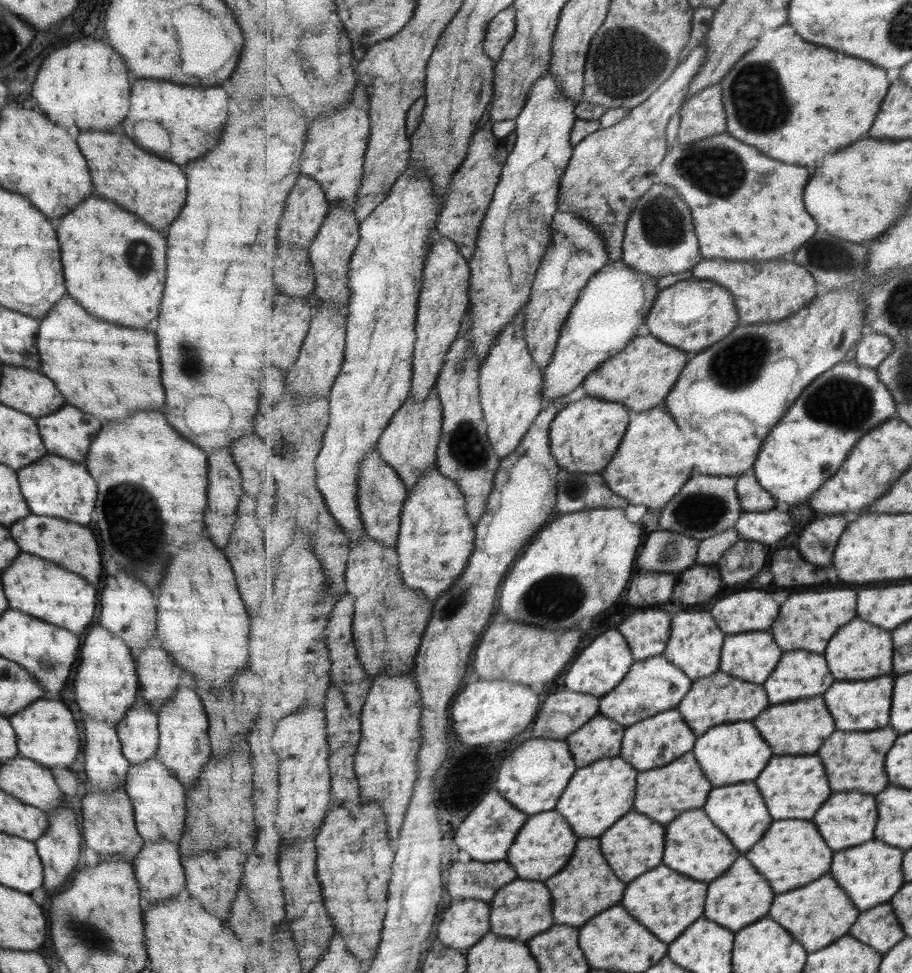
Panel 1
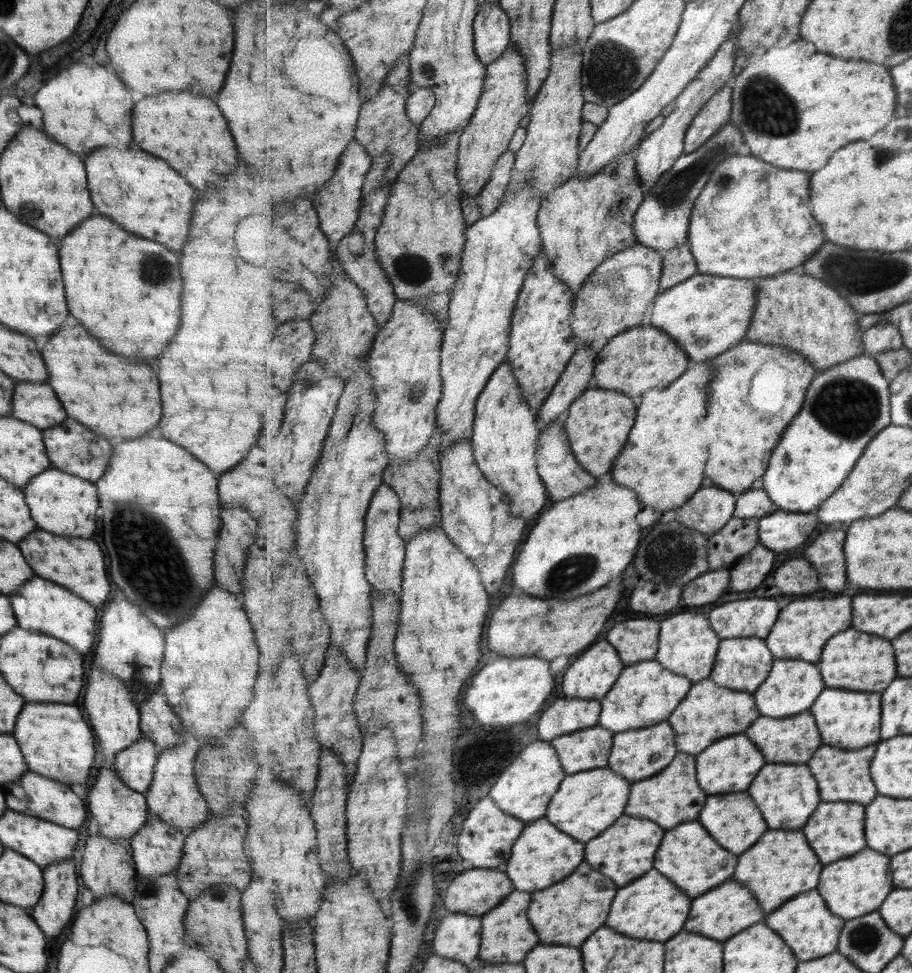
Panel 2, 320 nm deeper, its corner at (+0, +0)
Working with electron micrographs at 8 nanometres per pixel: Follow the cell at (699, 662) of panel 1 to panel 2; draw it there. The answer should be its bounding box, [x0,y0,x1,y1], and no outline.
[657,614,722,682]

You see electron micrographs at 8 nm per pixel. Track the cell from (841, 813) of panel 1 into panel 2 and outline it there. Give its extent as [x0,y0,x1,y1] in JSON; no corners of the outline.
[803,802,867,864]

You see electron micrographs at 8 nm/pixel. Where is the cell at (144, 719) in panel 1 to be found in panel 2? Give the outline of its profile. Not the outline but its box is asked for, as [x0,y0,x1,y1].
[112,735,157,795]

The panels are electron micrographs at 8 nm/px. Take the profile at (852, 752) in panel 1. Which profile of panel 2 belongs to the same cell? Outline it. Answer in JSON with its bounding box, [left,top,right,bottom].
[807,746,877,804]

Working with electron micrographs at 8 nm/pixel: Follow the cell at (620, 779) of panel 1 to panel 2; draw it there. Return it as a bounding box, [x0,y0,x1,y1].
[547,768,631,842]

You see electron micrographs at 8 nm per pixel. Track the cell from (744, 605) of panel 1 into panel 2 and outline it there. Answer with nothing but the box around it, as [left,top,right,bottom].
[709,598,779,639]

